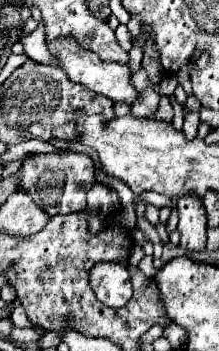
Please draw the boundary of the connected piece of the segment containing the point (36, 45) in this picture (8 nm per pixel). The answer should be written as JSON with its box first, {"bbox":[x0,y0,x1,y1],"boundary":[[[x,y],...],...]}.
{"bbox":[20,23,60,67],"boundary":[[[40,23],[38,29],[30,35],[22,35],[20,31],[20,39],[22,39],[22,45],[26,49],[26,55],[36,61],[36,63],[42,63],[42,65],[52,65],[52,67],[60,67],[60,65],[54,65],[54,57],[50,57],[48,49],[46,49],[46,37],[44,37],[44,25]]]}

